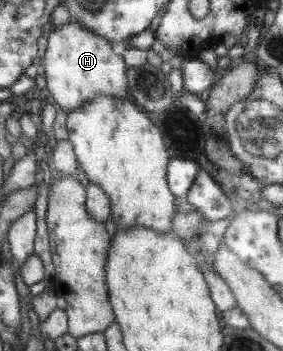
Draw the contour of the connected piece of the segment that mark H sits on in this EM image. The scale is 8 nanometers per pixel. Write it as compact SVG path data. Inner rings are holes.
M72 19L60 28L54 27L51 30L43 66L50 101L66 112L80 110L91 103L97 94L109 94L118 98L129 97L127 64L123 62L123 58L111 50L109 40Z

